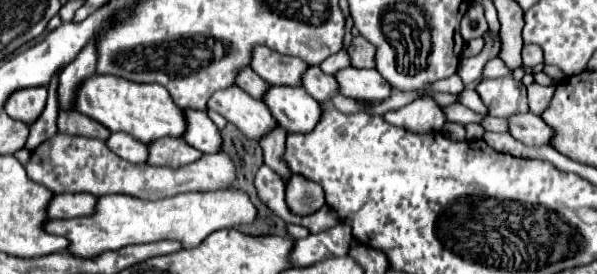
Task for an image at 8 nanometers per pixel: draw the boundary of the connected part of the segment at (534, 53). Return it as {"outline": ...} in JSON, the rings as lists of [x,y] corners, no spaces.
{"outline":[[[537,44],[523,46],[523,66],[533,68],[533,66],[537,66],[541,62],[543,62],[543,50]]]}

